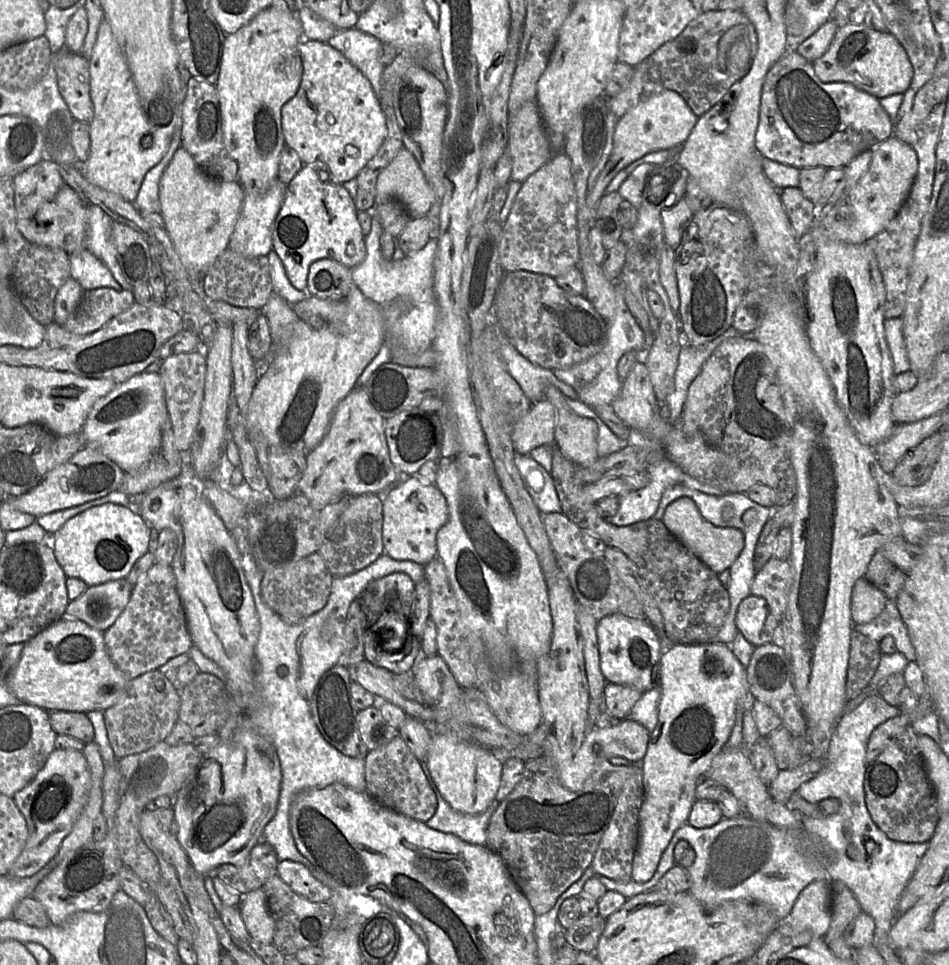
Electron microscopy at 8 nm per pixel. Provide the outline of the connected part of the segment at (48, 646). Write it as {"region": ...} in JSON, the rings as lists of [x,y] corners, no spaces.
{"region":[[[67,616],[24,644],[17,665],[6,678],[9,690],[20,703],[34,705],[48,712],[85,714],[95,710],[105,711],[118,703],[129,681],[110,659],[103,632]]]}

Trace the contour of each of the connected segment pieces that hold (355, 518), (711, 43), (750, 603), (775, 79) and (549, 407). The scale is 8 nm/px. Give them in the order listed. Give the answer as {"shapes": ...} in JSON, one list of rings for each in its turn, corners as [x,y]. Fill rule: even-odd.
{"shapes":[[[[363,494],[353,501],[340,515],[337,524],[317,551],[333,577],[344,577],[358,572],[375,562],[383,553],[383,497]]],[[[741,10],[702,12],[676,38],[634,66],[629,85],[617,95],[608,97],[607,106],[620,119],[646,98],[663,90],[671,90],[678,93],[691,111],[700,117],[720,101],[732,101],[729,89],[742,78],[741,72],[751,64],[757,48],[756,30]],[[737,41],[749,43],[748,61],[740,70],[734,68],[729,59],[729,50]]],[[[749,595],[743,599],[735,623],[738,632],[755,647],[778,641],[780,622],[770,613],[762,597]]],[[[796,51],[786,52],[768,71],[763,83],[755,145],[762,157],[799,170],[810,167],[845,168],[857,155],[873,149],[894,136],[893,121],[879,100],[849,83],[824,83],[816,75],[812,62]]],[[[548,399],[532,405],[512,429],[512,444],[516,453],[527,454],[541,445],[553,445],[557,410]]]]}

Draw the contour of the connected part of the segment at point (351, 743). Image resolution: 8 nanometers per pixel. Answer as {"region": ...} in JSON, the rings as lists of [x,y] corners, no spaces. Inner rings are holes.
{"region":[[[337,664],[326,671],[310,699],[311,717],[323,739],[345,756],[365,759],[369,752],[364,745],[357,722],[357,710],[351,705],[349,670]]]}

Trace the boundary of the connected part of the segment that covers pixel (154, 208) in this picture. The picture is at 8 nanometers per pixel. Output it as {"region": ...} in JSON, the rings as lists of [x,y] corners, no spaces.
{"region":[[[181,130],[174,133],[170,146],[160,162],[146,173],[139,193],[133,202],[142,214],[160,214],[159,182],[180,145]]]}

